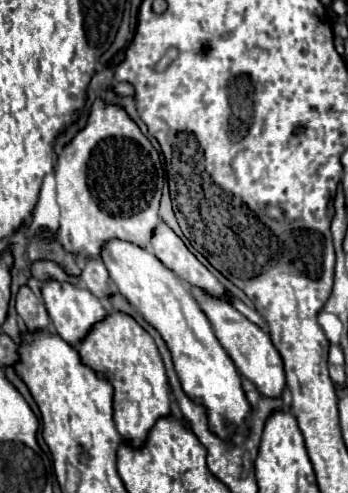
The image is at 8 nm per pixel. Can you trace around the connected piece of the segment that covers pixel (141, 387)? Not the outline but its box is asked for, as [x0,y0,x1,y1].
[77,313,171,445]

